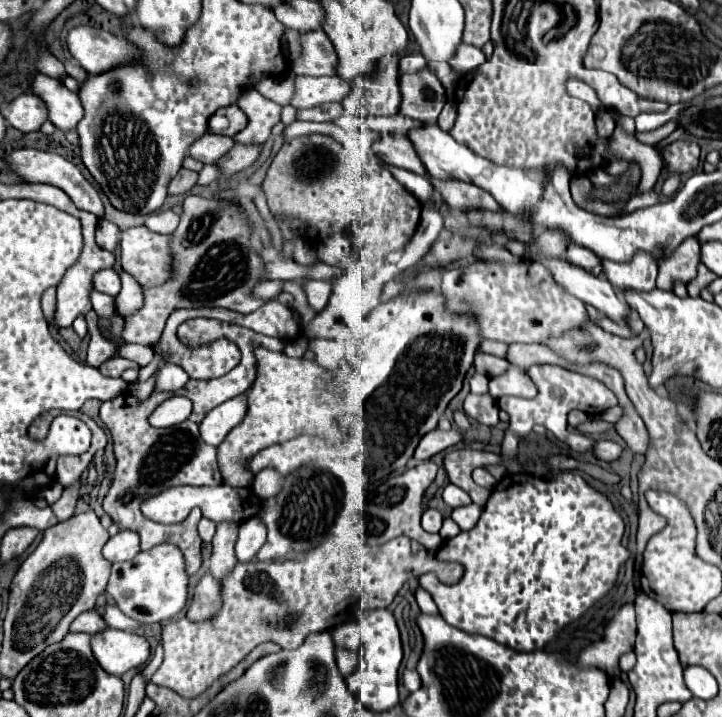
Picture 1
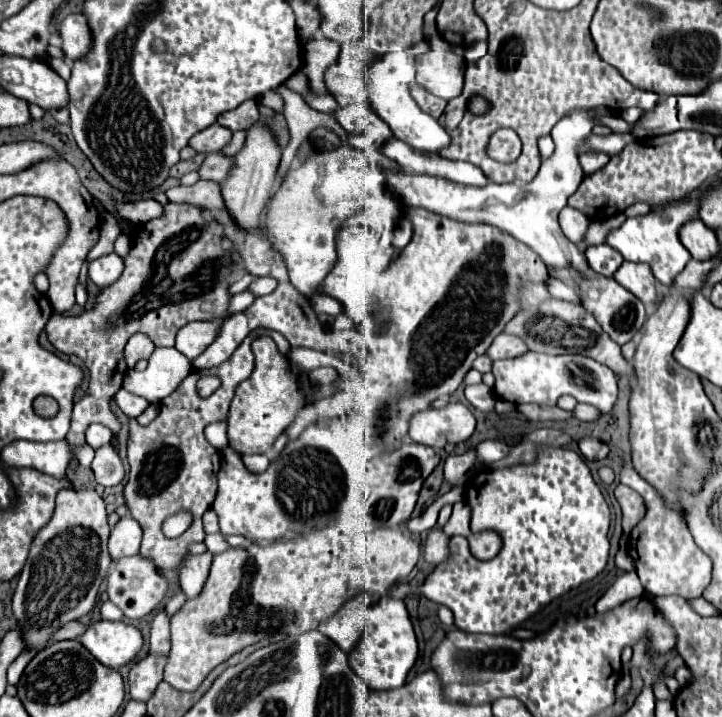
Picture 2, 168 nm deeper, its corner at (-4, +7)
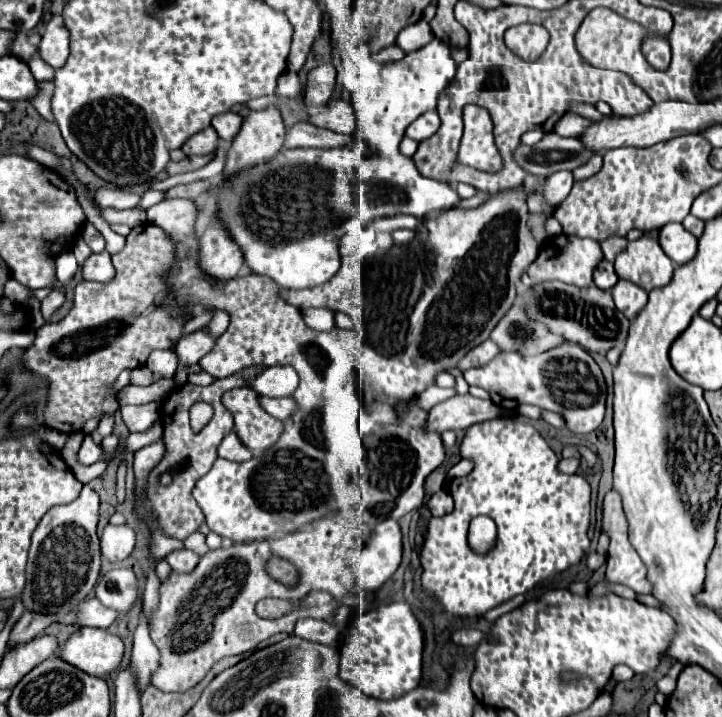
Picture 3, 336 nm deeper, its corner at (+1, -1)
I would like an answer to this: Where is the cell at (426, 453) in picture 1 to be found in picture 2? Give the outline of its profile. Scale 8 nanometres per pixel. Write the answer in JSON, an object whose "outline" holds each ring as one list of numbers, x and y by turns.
{"outline":[[447,403,443,409,429,409,411,415,409,437,415,443,443,449,449,441,461,443,471,437,475,417,465,403]]}

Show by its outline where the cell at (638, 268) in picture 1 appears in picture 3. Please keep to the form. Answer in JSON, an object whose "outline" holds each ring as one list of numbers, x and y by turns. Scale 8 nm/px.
{"outline":[[620,279,612,287,612,297,614,297,618,311,622,311,630,321,636,319,636,315,644,309,644,305,648,301,648,293,640,287,636,287,634,283,628,283,626,279]]}

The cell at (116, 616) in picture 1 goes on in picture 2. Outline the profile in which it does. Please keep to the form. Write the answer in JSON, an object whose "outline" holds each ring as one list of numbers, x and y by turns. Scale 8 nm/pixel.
{"outline":[[105,601,105,603,101,605,101,617,103,617,103,619,109,619,109,621,121,621,121,619,123,619,123,611,121,611,117,605]]}

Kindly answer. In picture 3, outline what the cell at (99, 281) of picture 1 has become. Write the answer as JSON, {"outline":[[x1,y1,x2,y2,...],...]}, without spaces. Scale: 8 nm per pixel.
{"outline":[[102,251,102,253,92,253,84,267,82,267,82,277,86,281,98,281,98,283,106,283,106,281,112,281,116,275,114,267,112,267,112,259,108,255,108,251]]}

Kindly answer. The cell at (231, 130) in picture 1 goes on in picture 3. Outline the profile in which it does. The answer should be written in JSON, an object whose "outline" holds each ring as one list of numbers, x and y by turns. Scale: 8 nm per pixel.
{"outline":[[226,113,226,115,218,115,212,119,212,127,216,129,216,133,220,135,220,139,224,143,230,143,236,137,236,131,240,131,240,123,244,119,238,113]]}

